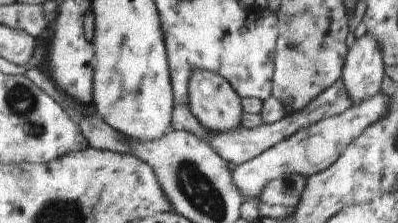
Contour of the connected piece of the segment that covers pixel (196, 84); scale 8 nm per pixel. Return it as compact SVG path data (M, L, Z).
M193 68L188 77L188 110L197 117L199 123L209 132L226 132L241 126L241 98L233 86L218 73Z

